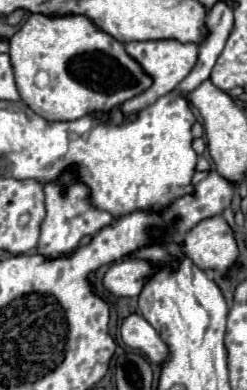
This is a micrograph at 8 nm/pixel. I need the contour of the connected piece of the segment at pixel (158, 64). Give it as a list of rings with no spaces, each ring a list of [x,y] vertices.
[[[165,39],[165,41],[133,41],[125,43],[125,51],[141,63],[141,69],[153,79],[151,87],[147,87],[137,99],[129,99],[129,103],[121,103],[121,107],[115,107],[113,111],[141,111],[141,107],[149,107],[149,103],[155,103],[161,95],[167,95],[169,91],[175,89],[177,83],[181,83],[193,65],[197,63],[197,45],[193,43],[179,43],[175,39]]]

